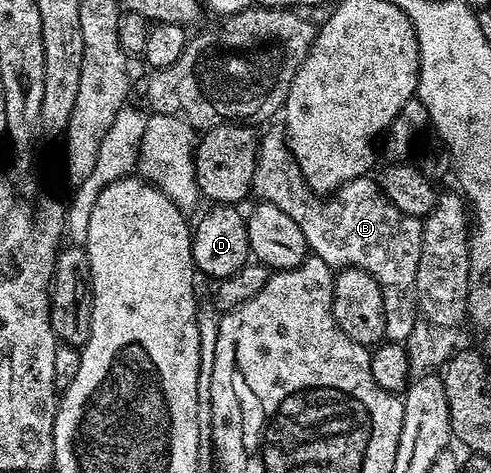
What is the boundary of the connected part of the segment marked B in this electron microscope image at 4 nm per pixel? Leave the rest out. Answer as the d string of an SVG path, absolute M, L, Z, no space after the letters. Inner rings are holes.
M270 123L265 126L266 130L261 130L258 138L258 158L256 159L256 171L254 172L254 188L252 190L253 196L258 201L267 201L276 207L280 207L280 211L284 211L284 215L288 215L296 222L296 227L300 227L300 231L304 231L304 239L308 246L309 252L313 256L324 259L324 263L333 267L335 270L339 269L363 269L368 271L368 275L372 275L372 279L376 279L376 283L380 283L380 291L384 295L384 319L386 320L386 341L397 341L405 343L407 339L413 337L414 326L416 324L416 306L414 303L414 284L416 283L416 267L420 267L420 243L422 242L422 223L423 218L413 217L412 215L404 215L404 211L400 211L400 207L396 207L390 200L386 198L385 193L382 192L381 184L377 180L374 181L370 175L363 175L352 179L341 189L337 190L333 195L327 196L323 199L319 194L314 193L306 185L304 175L300 171L300 167L296 163L293 153L290 151L290 146L286 139L285 124Z

